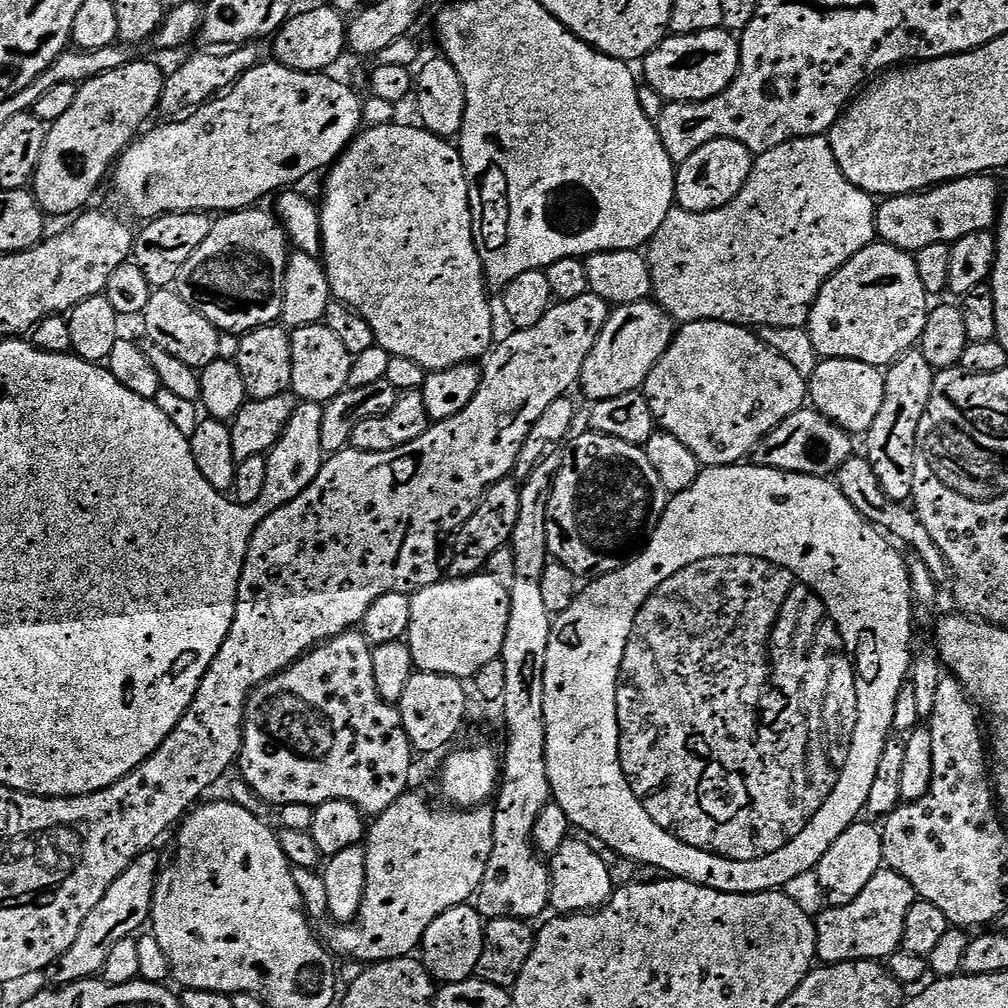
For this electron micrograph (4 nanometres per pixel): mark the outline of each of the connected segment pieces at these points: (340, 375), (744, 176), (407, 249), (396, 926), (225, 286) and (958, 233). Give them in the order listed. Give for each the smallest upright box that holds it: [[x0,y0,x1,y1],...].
[[291,323,353,405],[676,140,754,212],[319,124,494,373],[340,790,494,965],[182,210,290,334],[876,174,1000,254]]

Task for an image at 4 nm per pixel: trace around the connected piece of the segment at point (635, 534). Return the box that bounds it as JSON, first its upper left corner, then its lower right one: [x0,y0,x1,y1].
[548,430,664,578]

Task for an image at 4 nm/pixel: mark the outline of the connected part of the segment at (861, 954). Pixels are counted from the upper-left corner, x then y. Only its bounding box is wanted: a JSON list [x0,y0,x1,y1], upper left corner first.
[815,870,916,964]

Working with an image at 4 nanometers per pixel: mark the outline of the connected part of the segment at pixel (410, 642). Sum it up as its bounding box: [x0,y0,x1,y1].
[406,575,512,682]

